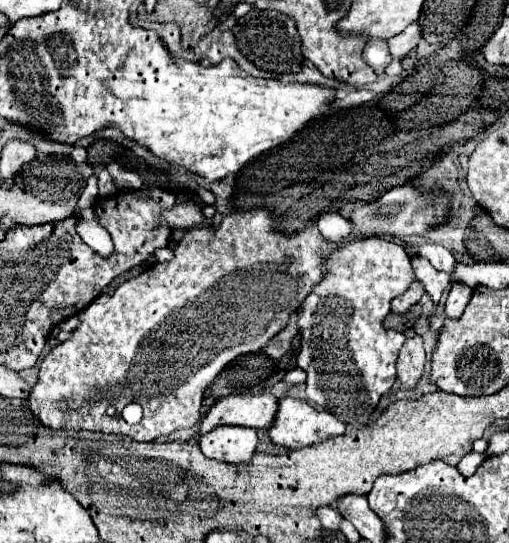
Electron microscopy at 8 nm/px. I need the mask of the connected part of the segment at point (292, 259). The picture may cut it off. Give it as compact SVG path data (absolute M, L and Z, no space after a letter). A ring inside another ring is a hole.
M413 184L397 186L385 192L377 202L353 210L349 222L355 232L339 244L323 242L315 222L309 222L301 232L285 234L275 228L273 212L261 208L241 214L231 212L217 228L189 228L177 244L173 260L149 266L139 276L123 282L113 296L101 294L79 312L81 326L69 340L51 348L51 352L43 358L39 380L29 394L29 408L43 426L57 430L123 434L143 442L171 434L173 430L191 428L201 420L197 414L201 414L199 410L205 388L227 364L243 354L263 350L267 342L289 324L291 314L305 302L311 288L325 276L325 258L329 258L335 248L371 236L387 234L403 238L423 234L431 226L445 220L447 208L449 204L445 196L429 200L423 198ZM129 402L143 406L143 420L137 426L131 426L121 418L121 410Z

